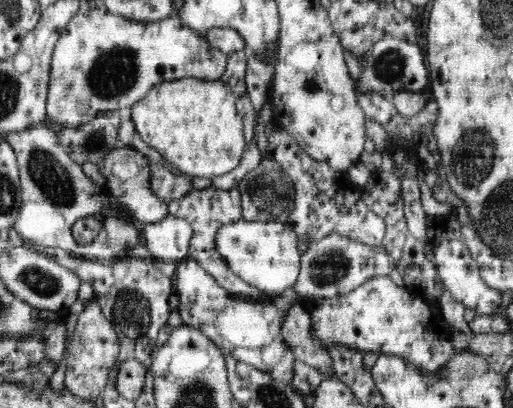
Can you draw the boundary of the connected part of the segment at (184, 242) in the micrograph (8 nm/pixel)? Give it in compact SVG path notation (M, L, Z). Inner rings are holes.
M169 213L158 223L141 226L144 246L150 250L154 260L178 265L188 257L187 251L193 231L186 220Z

